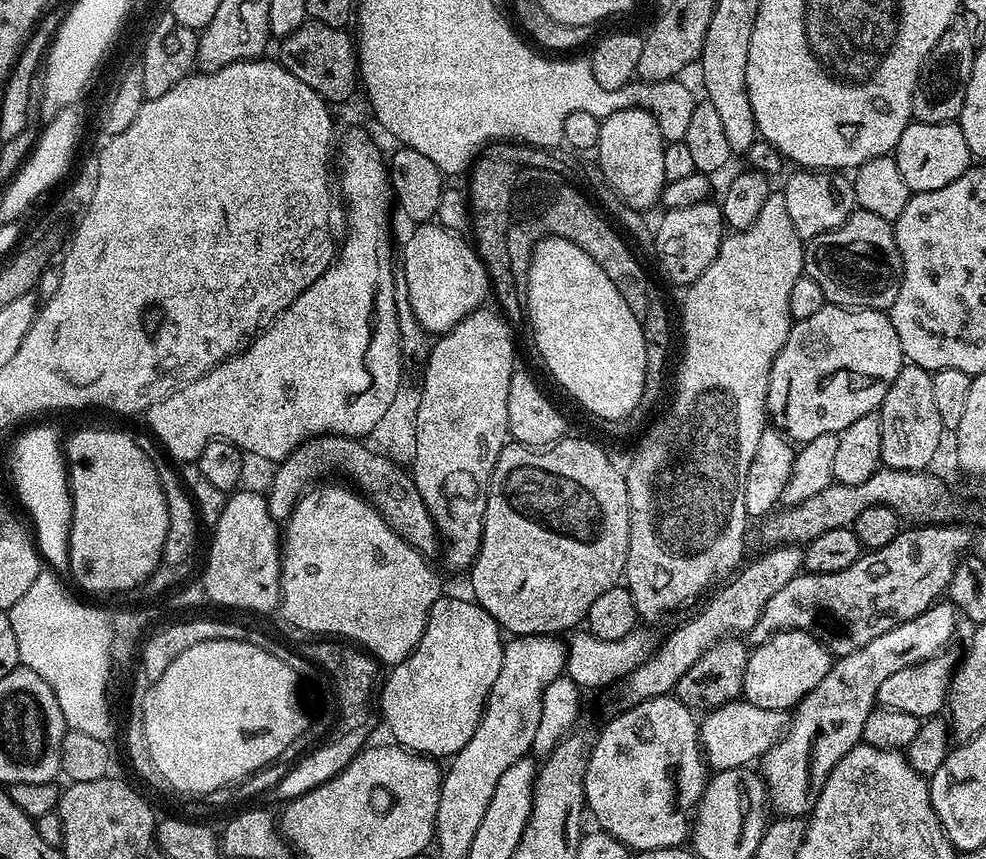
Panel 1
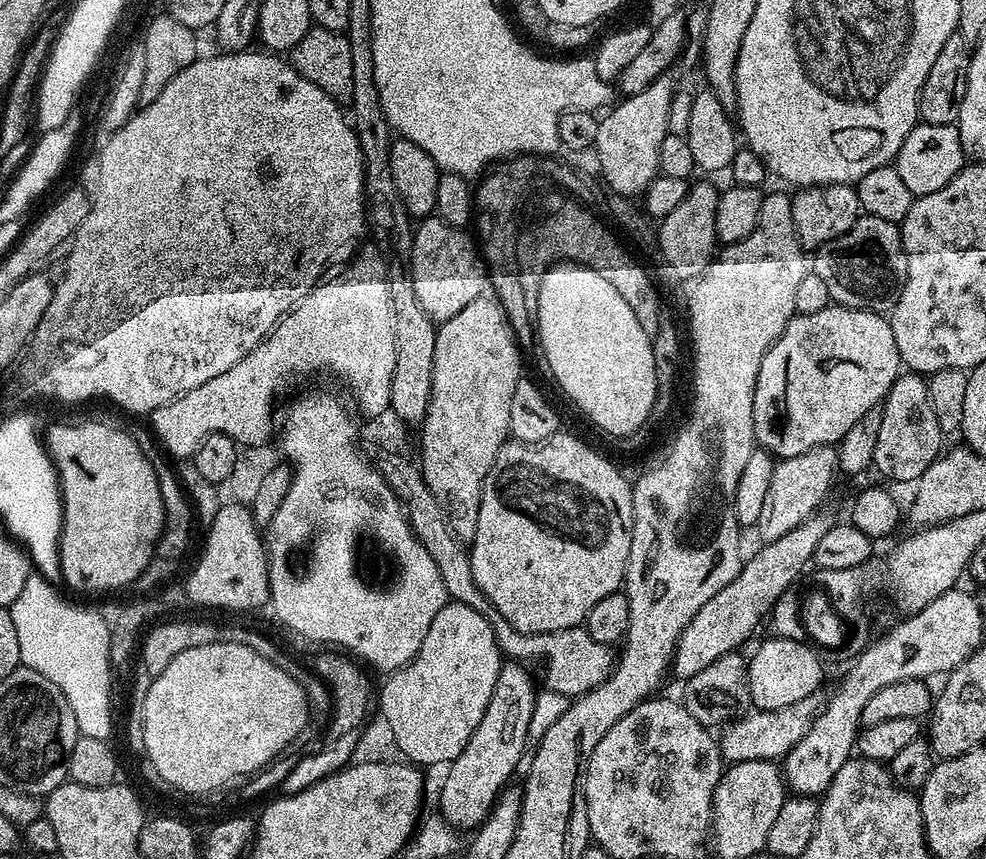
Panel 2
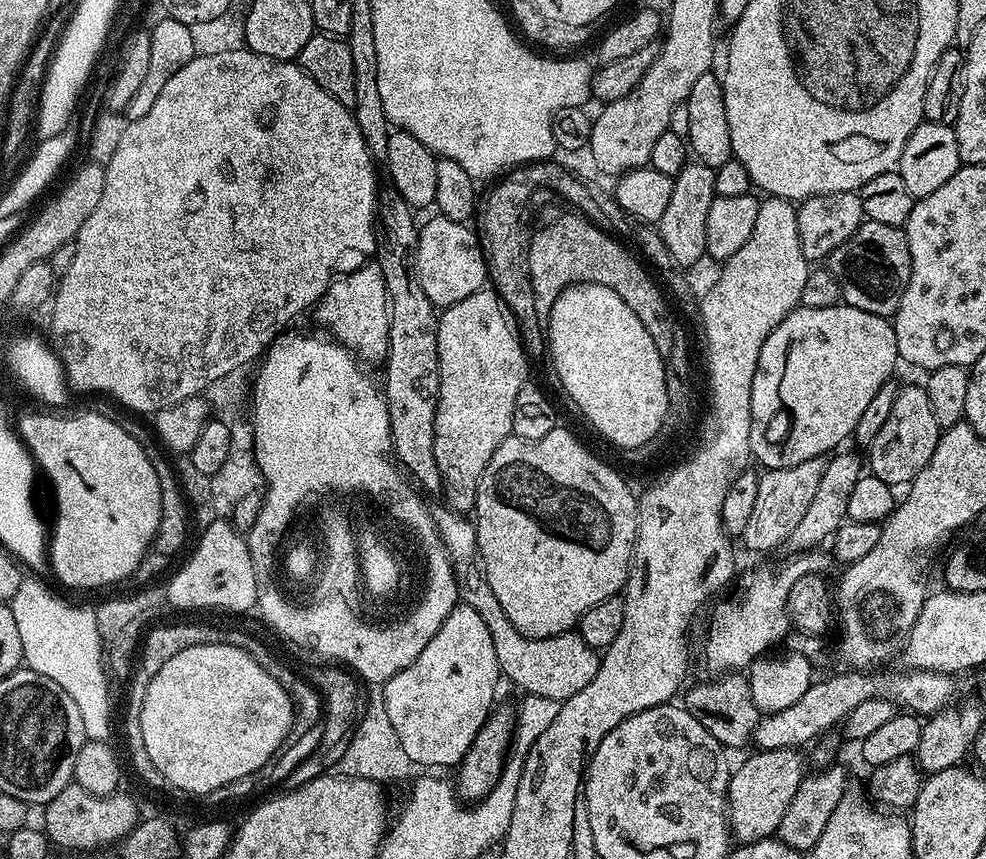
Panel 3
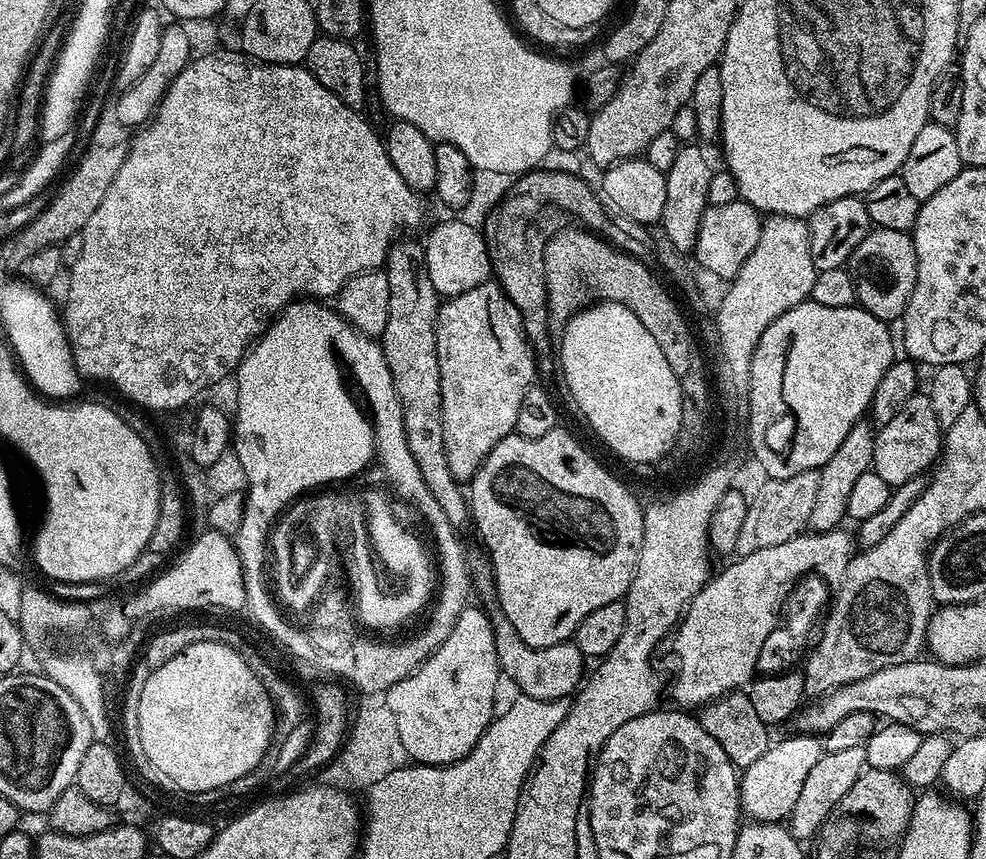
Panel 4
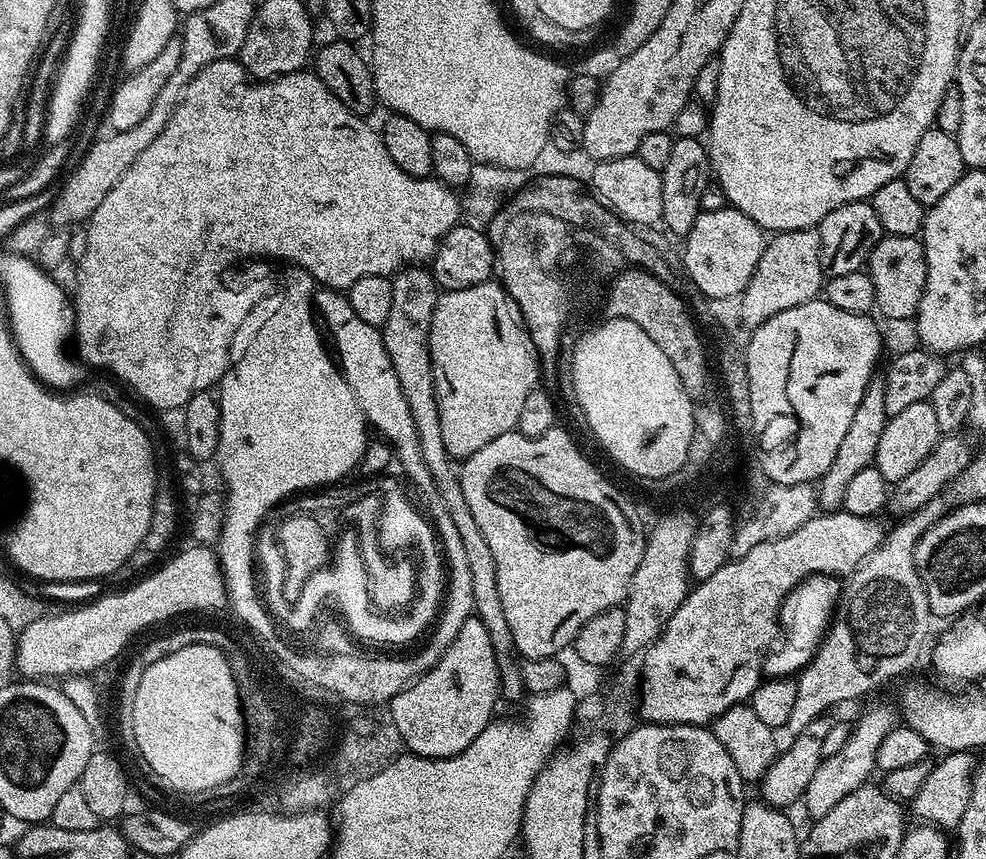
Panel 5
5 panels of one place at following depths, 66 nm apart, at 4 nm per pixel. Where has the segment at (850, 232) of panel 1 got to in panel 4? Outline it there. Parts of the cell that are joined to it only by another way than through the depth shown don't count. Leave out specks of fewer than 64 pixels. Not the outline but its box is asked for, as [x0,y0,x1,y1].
[846,227,918,322]

